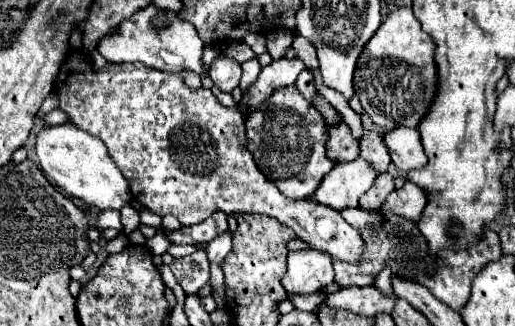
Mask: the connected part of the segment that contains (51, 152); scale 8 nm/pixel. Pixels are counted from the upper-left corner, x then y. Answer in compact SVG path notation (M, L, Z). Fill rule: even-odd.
M65 123L61 127L45 125L35 143L35 153L39 157L39 165L43 173L65 193L83 199L87 205L97 209L121 209L131 201L129 185L113 159L107 153L107 147L89 133L81 131L73 123Z

